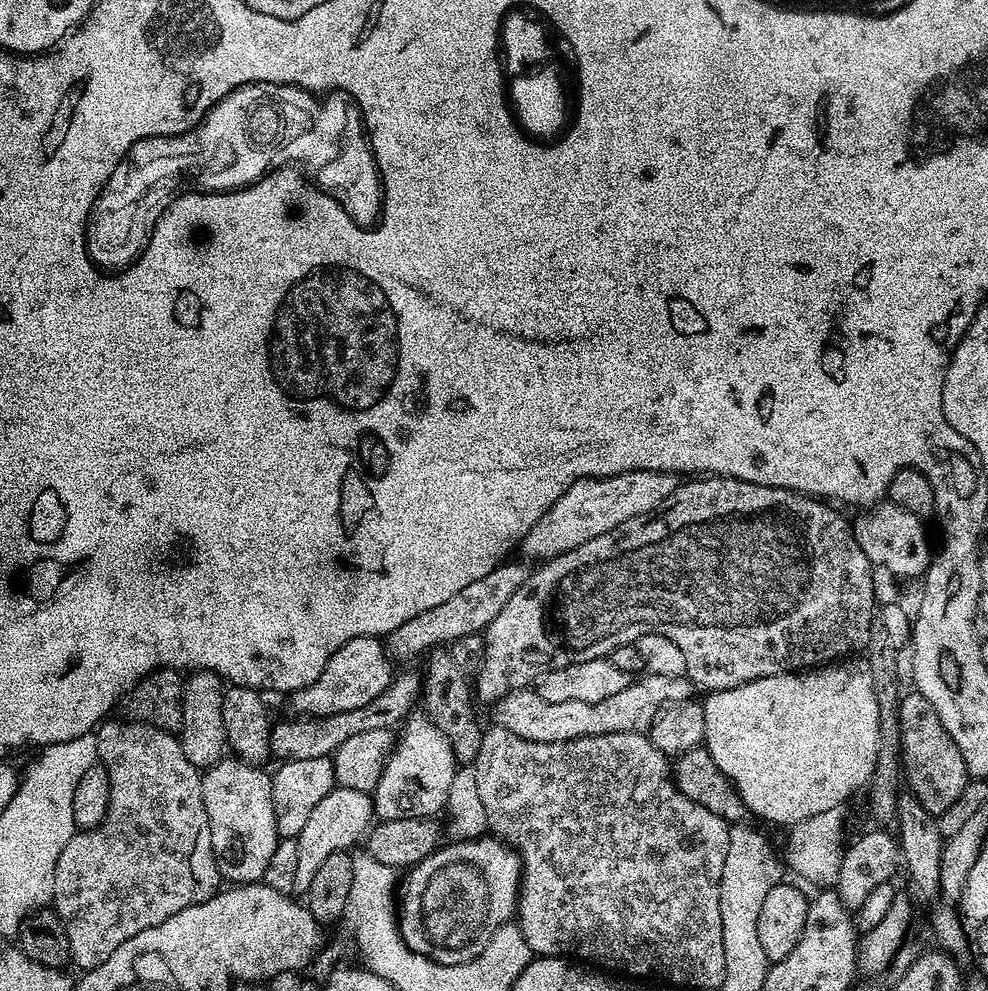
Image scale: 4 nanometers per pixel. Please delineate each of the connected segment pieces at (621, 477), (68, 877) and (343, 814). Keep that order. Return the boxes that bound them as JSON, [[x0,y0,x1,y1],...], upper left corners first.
[[522,470,677,561],[50,722,218,970],[292,786,375,894]]

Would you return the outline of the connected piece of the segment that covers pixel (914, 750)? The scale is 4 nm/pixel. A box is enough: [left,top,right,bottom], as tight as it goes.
[894,691,970,814]

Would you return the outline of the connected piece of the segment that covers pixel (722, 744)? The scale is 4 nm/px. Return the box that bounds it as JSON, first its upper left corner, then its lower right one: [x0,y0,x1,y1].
[702,662,879,826]

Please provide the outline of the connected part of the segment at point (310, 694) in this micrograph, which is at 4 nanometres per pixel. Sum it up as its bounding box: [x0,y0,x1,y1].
[291,636,394,717]

